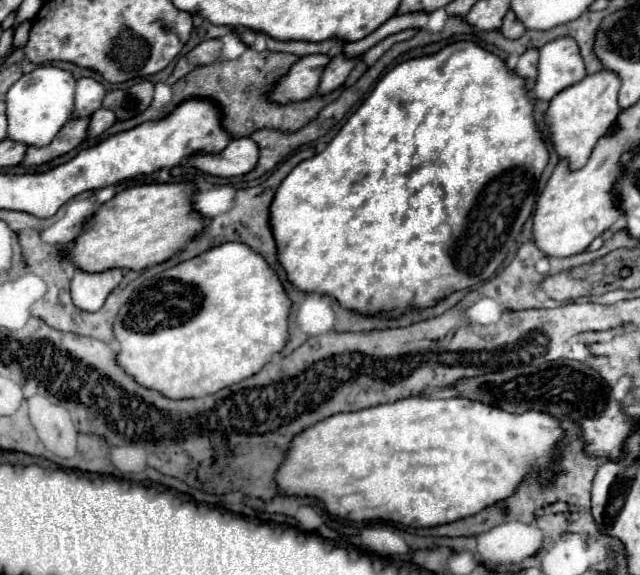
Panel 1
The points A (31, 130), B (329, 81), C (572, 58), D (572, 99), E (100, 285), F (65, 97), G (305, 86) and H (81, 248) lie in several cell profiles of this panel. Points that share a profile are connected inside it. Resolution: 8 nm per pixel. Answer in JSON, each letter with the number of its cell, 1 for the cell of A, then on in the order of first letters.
{"A":1,"B":2,"C":3,"D":4,"E":5,"F":1,"G":6,"H":7}

